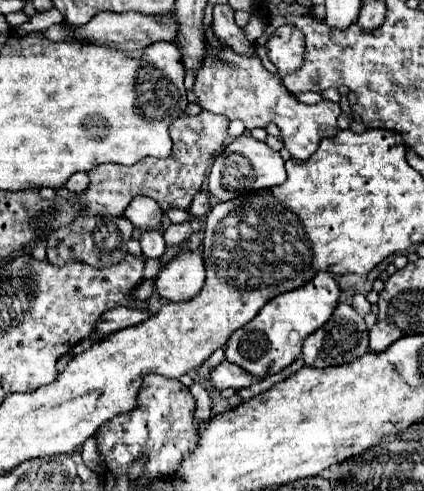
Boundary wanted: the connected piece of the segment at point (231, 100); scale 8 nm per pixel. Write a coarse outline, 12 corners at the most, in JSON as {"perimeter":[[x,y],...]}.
{"perimeter":[[209,45],[194,94],[202,110],[268,122],[292,158],[338,134],[340,106],[302,104],[256,56]]}

